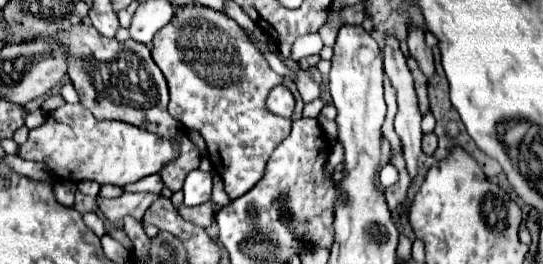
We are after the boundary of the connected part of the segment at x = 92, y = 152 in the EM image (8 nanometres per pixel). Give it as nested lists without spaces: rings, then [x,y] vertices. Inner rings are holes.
[[[64,104],[48,114],[42,126],[30,130],[28,142],[20,146],[20,158],[46,164],[60,180],[94,180],[100,186],[126,186],[160,168],[176,156],[172,142],[126,122],[96,120],[82,104]]]

